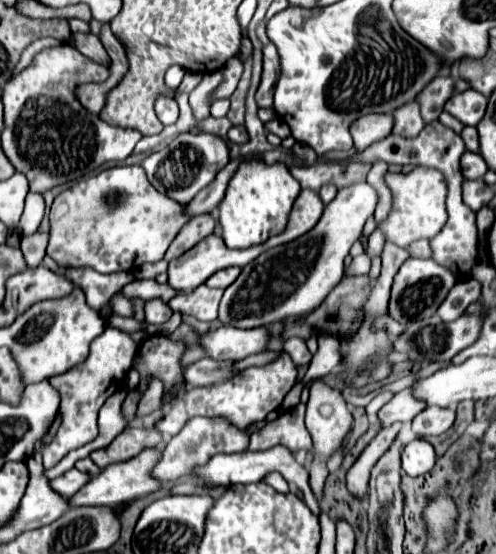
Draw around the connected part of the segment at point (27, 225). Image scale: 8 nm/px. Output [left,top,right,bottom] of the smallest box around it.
[18,193,44,237]

